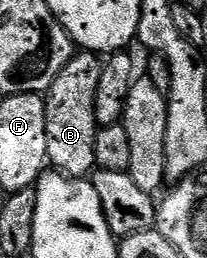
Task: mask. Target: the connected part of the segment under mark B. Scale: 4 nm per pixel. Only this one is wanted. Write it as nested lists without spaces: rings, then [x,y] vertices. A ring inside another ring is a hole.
[[[89,52],[75,53],[64,64],[60,76],[50,85],[46,100],[46,135],[48,136],[49,165],[67,178],[85,179],[95,169],[96,136],[100,129],[96,120],[96,87],[100,84],[103,59]]]

